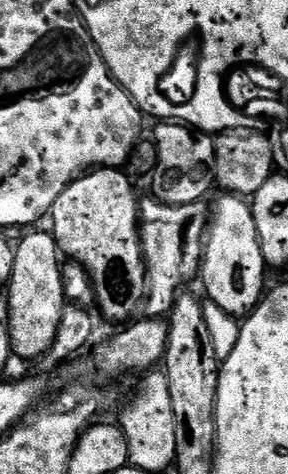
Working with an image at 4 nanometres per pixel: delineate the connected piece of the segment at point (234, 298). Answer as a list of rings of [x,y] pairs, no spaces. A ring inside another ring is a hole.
[[[223,195],[211,210],[211,225],[200,269],[206,298],[236,319],[246,318],[264,296],[265,272],[267,266],[257,242],[257,225],[250,204],[238,195]]]

